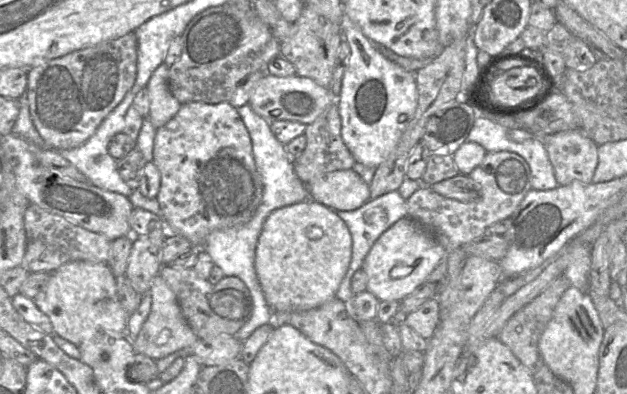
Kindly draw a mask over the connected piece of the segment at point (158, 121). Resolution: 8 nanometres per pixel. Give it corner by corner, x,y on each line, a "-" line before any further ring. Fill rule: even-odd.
162,63
152,73
146,85
150,101
149,119
155,129
170,121
181,107
181,103
170,91
168,70
169,66

